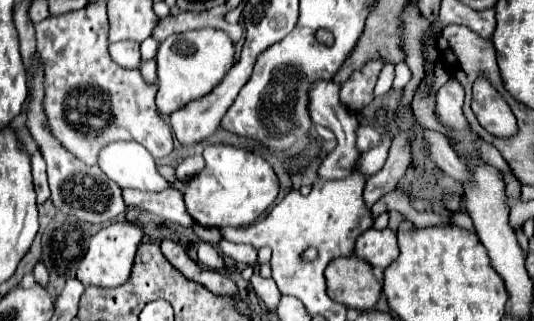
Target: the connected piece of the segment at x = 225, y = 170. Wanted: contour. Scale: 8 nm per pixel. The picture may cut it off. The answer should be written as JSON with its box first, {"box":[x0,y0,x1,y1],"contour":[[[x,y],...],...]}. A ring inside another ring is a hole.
{"box":[176,146,278,228],"contour":[[[208,146],[204,150],[206,168],[196,174],[188,184],[176,182],[176,188],[182,190],[186,210],[200,226],[220,228],[220,226],[250,226],[278,196],[278,178],[270,164],[246,150],[234,146]]]}

